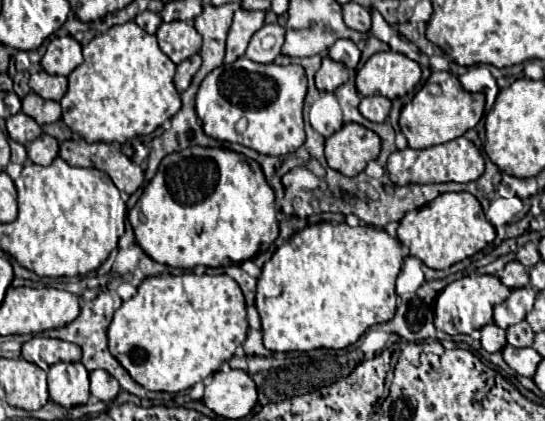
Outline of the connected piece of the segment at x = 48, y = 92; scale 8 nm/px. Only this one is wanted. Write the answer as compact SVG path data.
M39 71L35 75L31 75L29 79L29 87L43 99L53 99L53 101L61 101L61 97L67 91L67 77L63 75L49 75L45 71Z

